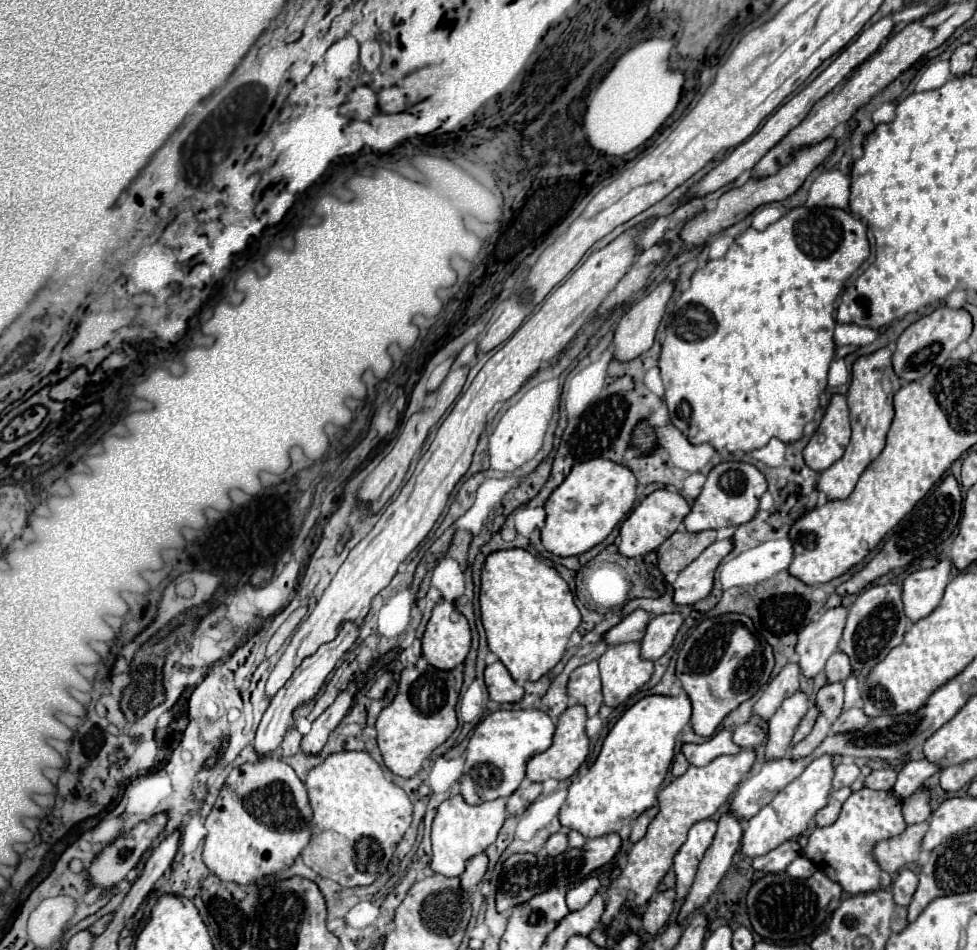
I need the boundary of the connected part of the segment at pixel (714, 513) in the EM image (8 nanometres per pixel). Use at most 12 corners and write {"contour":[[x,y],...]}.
{"contour":[[718,463],[686,531],[748,523],[766,491],[754,465]]}

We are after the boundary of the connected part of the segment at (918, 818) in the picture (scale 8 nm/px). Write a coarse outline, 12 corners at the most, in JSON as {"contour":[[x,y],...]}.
{"contour":[[920,787],[902,801],[908,825],[930,817],[930,789]]}

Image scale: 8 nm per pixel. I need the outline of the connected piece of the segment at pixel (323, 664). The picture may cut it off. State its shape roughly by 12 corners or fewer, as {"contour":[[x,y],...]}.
{"contour":[[342,627],[334,643],[302,661],[270,701],[256,731],[258,753],[274,751],[294,709],[320,691],[358,627]]}

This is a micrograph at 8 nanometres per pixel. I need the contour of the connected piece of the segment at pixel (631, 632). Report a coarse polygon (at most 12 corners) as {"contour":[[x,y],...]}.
{"contour":[[642,609],[608,629],[602,641],[612,647],[640,641],[650,615]]}

